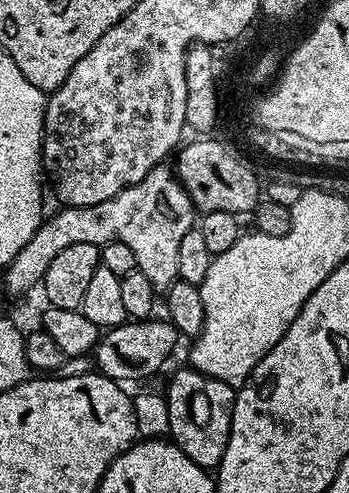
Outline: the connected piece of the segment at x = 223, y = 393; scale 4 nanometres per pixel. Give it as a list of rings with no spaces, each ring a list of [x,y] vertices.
[[[184,366],[169,380],[169,389],[163,395],[170,418],[170,432],[173,443],[191,458],[199,467],[206,470],[216,469],[227,450],[233,402],[235,399],[234,385],[219,382],[219,378],[211,378],[197,371],[192,366]]]

